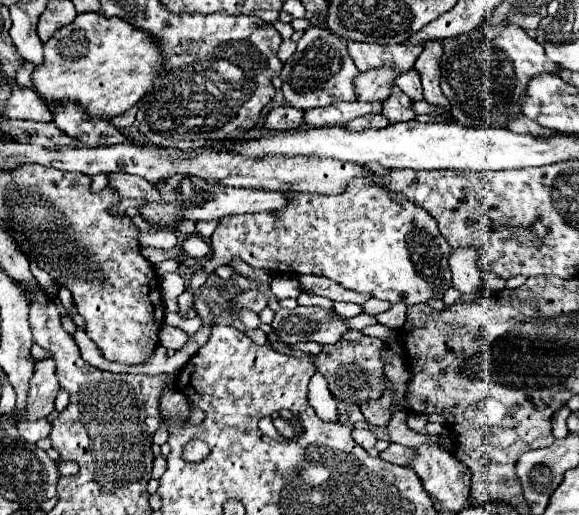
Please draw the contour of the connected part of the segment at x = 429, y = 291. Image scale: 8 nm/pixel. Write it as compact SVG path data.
M353 177L341 195L305 193L305 191L283 191L287 205L277 211L255 213L255 215L231 215L221 217L215 233L211 235L211 257L201 271L190 281L190 289L185 289L177 297L179 315L185 315L193 305L193 291L197 290L221 265L231 265L231 261L241 259L251 267L261 267L273 271L275 275L321 275L337 281L345 289L357 293L369 293L375 299L387 299L391 303L417 305L425 303L429 297L443 297L451 287L451 271L447 265L447 253L451 245L441 237L437 221L417 207L403 193L393 193L385 185L371 183L363 177Z

